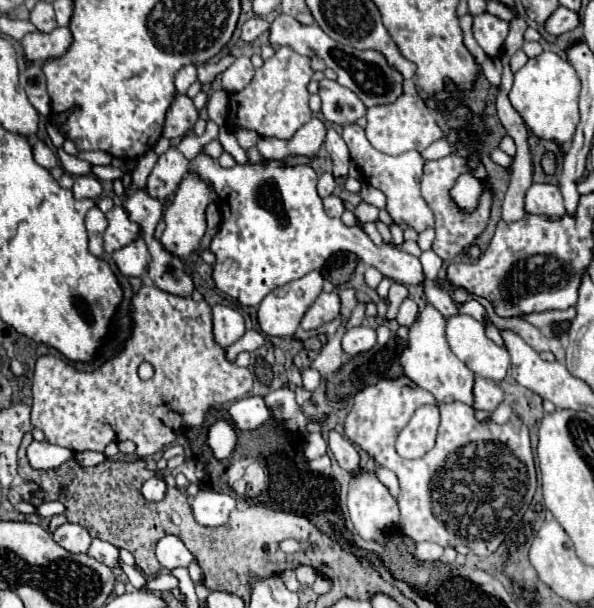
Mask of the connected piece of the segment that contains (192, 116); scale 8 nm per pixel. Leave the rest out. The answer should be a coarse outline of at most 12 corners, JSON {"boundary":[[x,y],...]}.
{"boundary":[[176,96],[164,122],[166,138],[186,136],[198,110],[186,96]]}

